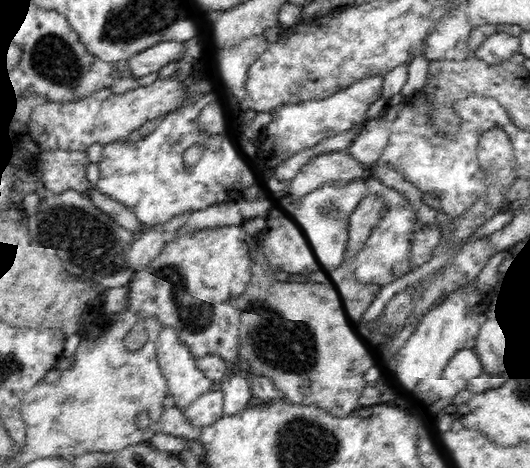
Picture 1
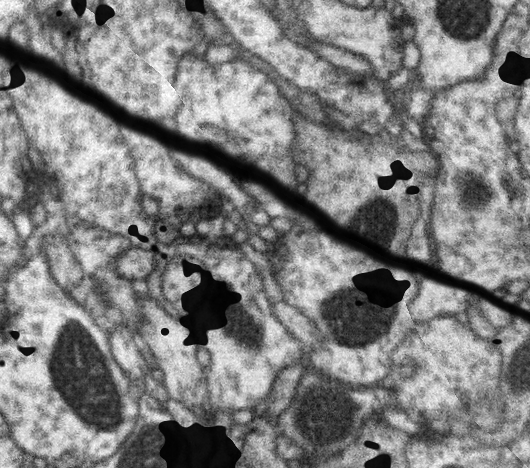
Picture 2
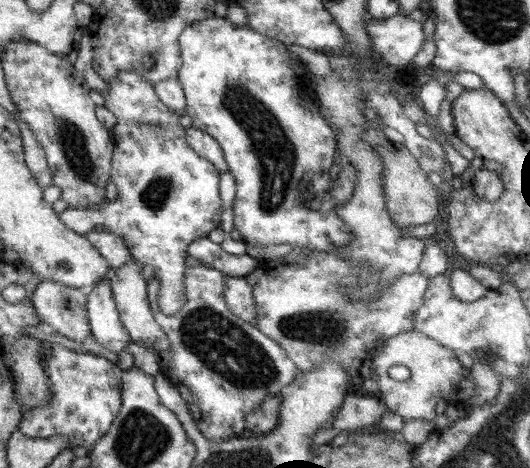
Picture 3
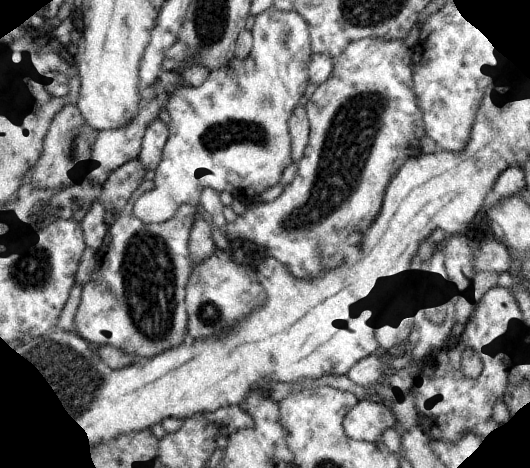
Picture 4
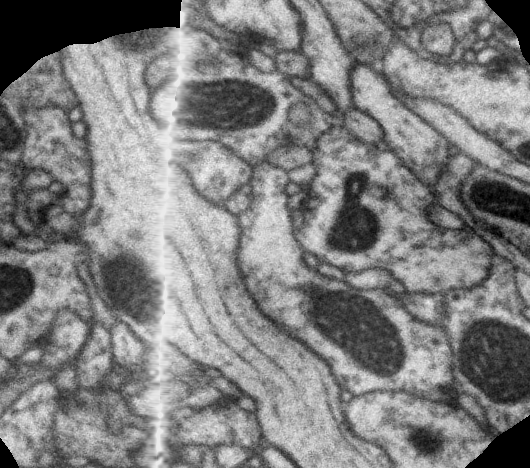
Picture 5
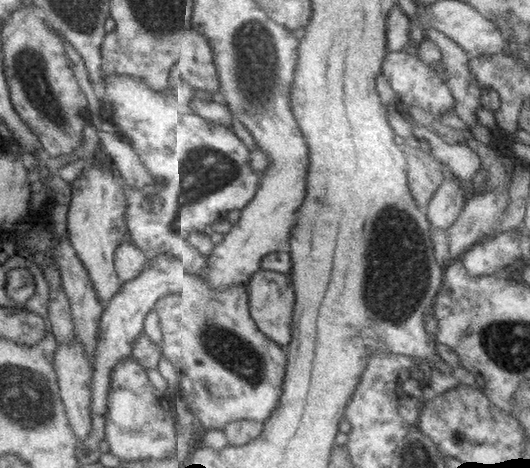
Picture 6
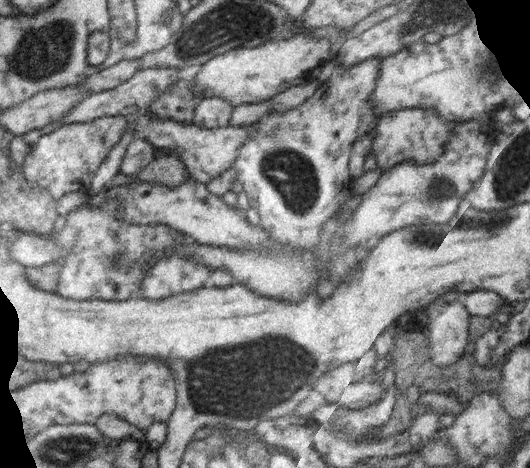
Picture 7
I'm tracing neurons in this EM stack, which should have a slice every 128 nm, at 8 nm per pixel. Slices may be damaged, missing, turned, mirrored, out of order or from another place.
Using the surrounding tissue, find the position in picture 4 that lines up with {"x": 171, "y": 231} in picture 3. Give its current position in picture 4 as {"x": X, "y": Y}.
{"x": 205, "y": 162}

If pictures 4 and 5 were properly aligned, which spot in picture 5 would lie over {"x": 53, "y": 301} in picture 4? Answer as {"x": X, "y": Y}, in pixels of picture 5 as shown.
{"x": 217, "y": 10}

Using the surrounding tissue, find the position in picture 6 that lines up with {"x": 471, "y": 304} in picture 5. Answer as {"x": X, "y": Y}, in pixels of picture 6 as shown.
{"x": 146, "y": 61}

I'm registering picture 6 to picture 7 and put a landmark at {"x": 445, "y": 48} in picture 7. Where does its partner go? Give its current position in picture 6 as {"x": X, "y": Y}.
{"x": 122, "y": 17}

